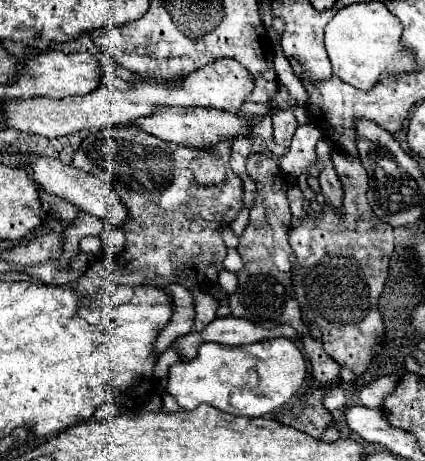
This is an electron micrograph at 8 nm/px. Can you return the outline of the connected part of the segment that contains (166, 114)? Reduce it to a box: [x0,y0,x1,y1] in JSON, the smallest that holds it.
[128,107,250,147]

